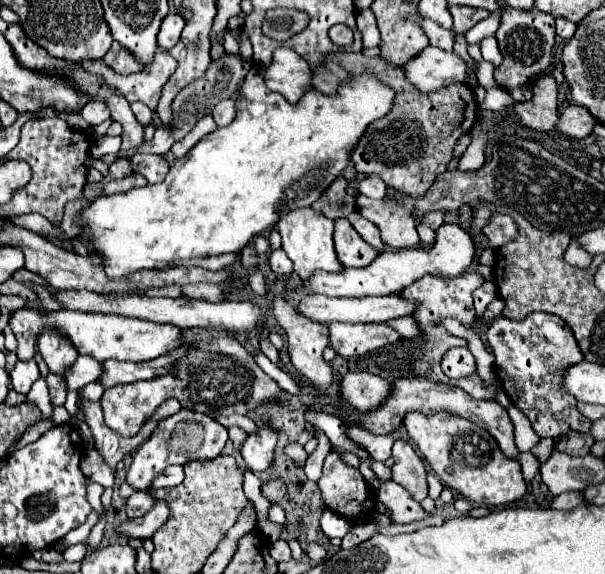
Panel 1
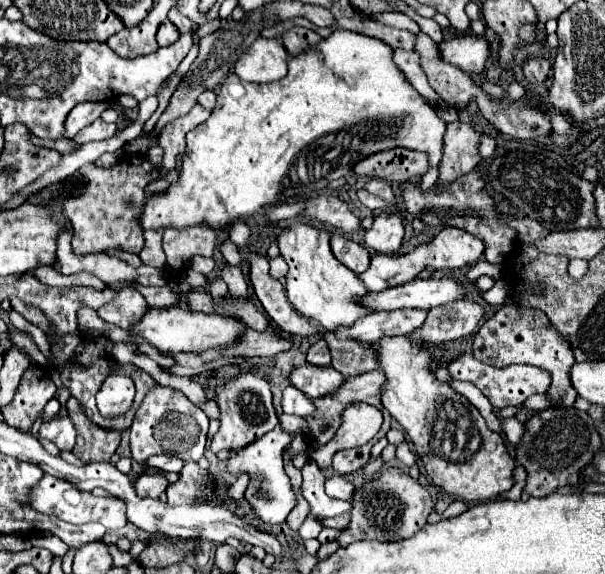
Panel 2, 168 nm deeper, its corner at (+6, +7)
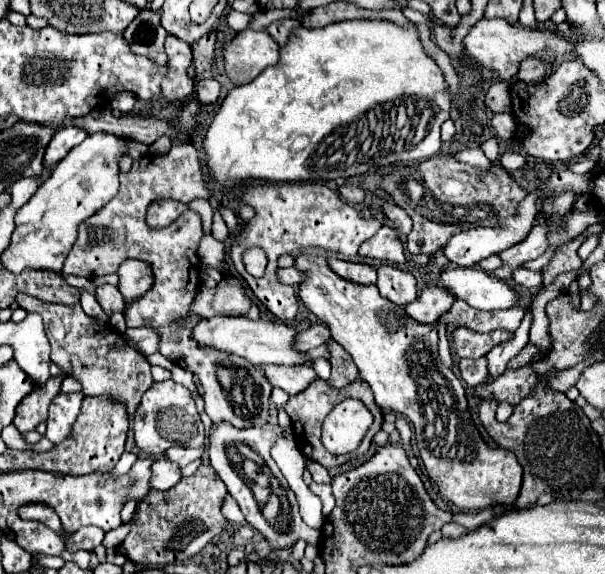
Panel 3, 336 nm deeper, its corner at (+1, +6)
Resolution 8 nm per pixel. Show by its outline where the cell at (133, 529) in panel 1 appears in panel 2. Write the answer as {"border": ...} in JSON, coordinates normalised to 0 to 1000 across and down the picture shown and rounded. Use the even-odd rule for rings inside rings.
{"border":[[[233,828],[226,838],[223,838],[223,855],[226,862],[236,862],[236,866],[250,866],[250,869],[260,869],[273,852],[276,852],[276,838],[273,831],[266,828]]]}

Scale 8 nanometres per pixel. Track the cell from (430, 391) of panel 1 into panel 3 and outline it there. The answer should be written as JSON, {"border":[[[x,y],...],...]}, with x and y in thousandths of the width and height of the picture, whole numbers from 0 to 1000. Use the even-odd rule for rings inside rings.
{"border":[[[595,659],[585,662],[582,669],[569,672],[569,676],[549,676],[549,672],[545,672],[542,666],[536,666],[536,662],[519,662],[516,669],[509,669],[509,676],[502,676],[502,683],[493,683],[489,690],[479,690],[479,697],[476,697],[476,704],[469,707],[469,714],[473,714],[473,721],[476,721],[479,732],[483,732],[483,746],[486,746],[486,760],[489,760],[493,780],[502,787],[506,798],[512,798],[512,801],[532,808],[532,812],[542,815],[542,819],[545,819],[549,812],[562,812],[562,808],[569,808],[569,805],[575,805],[575,801],[585,801],[585,798],[605,791],[608,780],[612,780],[612,770],[615,770],[618,756],[621,756],[621,753],[628,749],[628,742],[631,742],[631,718],[628,718],[628,711],[625,711],[621,700],[618,700],[615,679],[612,679],[612,672],[608,672],[602,662],[595,662]],[[572,693],[592,693],[592,697],[598,697],[598,700],[605,704],[605,711],[618,721],[618,739],[615,739],[615,746],[605,753],[605,760],[602,760],[602,767],[598,767],[598,774],[595,774],[592,784],[585,784],[582,791],[552,794],[552,791],[545,791],[545,787],[532,777],[532,770],[529,770],[532,735],[536,735],[536,728],[545,721],[545,714],[549,714],[555,704],[562,704],[565,697],[572,697]],[[502,767],[516,777],[516,784],[502,784]]]}

